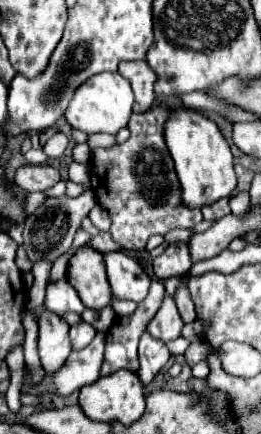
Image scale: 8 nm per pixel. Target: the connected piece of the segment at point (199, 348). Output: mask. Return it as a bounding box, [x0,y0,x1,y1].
[184,341,213,367]

